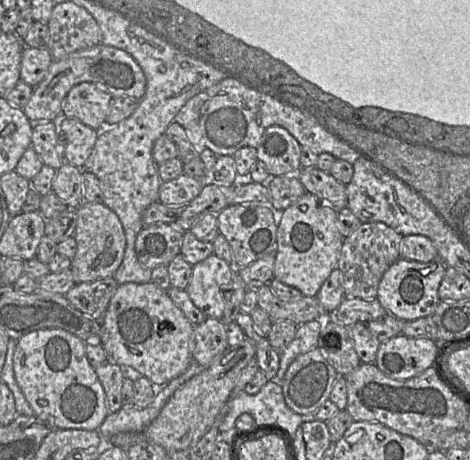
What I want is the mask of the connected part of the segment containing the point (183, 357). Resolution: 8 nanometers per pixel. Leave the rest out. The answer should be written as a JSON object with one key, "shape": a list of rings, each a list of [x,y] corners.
{"shape":[[[152,282],[124,283],[119,284],[101,319],[101,346],[106,351],[109,362],[120,366],[130,366],[157,387],[163,387],[193,363],[190,350],[193,330],[193,324],[174,304],[164,289]]]}

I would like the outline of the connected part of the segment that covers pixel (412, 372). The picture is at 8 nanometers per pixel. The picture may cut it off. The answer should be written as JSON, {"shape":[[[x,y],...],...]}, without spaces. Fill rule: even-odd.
{"shape":[[[398,335],[380,344],[374,364],[383,374],[390,378],[396,380],[407,380],[420,375],[430,367],[434,369],[440,355],[441,346],[442,343],[440,343],[440,341],[435,341],[428,337],[408,337],[405,335]]]}

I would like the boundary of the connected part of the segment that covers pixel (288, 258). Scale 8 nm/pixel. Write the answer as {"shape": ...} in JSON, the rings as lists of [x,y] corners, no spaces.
{"shape":[[[309,193],[305,194],[302,198],[300,198],[296,203],[285,209],[281,212],[281,216],[278,220],[277,225],[277,252],[275,254],[275,264],[274,264],[274,278],[280,281],[283,284],[294,287],[298,289],[304,296],[308,297],[317,297],[317,294],[329,277],[331,272],[338,267],[338,259],[340,256],[340,251],[342,248],[344,237],[341,235],[339,231],[339,223],[338,223],[338,211],[329,206],[327,203],[317,198],[314,195]]]}

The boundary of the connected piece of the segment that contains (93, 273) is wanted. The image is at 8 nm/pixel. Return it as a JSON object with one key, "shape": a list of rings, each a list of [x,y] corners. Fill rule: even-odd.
{"shape":[[[83,203],[75,212],[77,223],[73,238],[77,250],[70,267],[74,283],[113,277],[122,263],[126,245],[124,229],[118,216],[103,203]]]}

